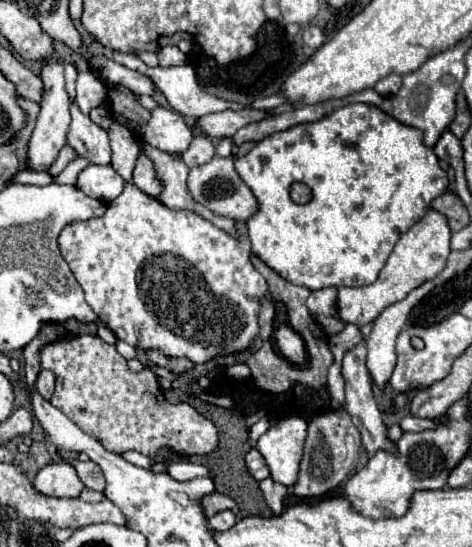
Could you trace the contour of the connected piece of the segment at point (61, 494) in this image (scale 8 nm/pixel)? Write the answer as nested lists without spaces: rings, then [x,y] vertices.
[[[69,462],[43,466],[33,484],[41,494],[55,498],[77,498],[85,488],[85,484],[77,476],[77,470]]]

